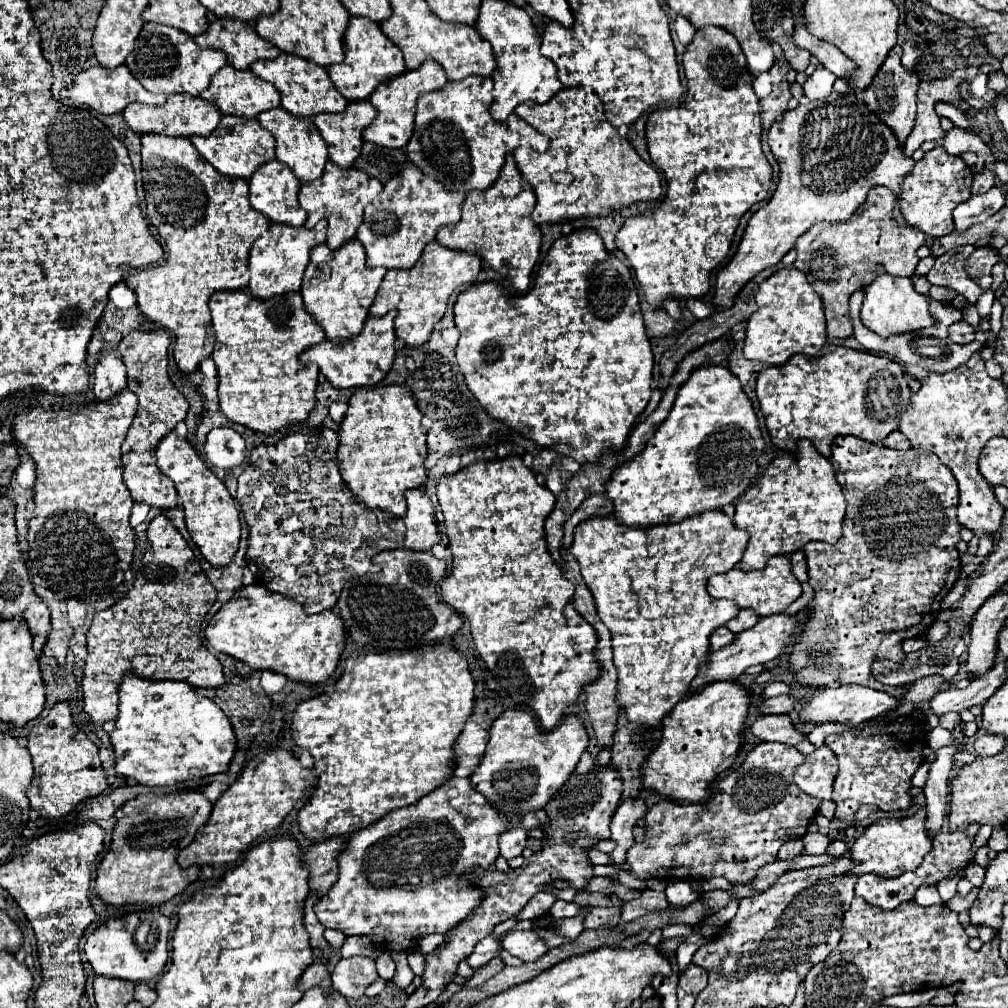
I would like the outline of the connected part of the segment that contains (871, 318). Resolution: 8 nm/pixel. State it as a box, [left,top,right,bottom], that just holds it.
[860,266,934,336]

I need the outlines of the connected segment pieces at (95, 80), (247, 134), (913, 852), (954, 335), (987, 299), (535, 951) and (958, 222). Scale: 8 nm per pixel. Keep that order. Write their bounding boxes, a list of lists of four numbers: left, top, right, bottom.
[[64,66,166,114],[190,116,274,180],[852,808,932,878],[948,320,976,344],[976,290,996,320],[502,930,548,962],[954,186,1004,232]]

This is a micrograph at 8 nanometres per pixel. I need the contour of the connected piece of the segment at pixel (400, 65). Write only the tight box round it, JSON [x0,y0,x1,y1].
[328,18,406,100]

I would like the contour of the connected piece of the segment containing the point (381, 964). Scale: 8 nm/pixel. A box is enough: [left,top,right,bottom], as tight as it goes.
[376,951,396,981]

